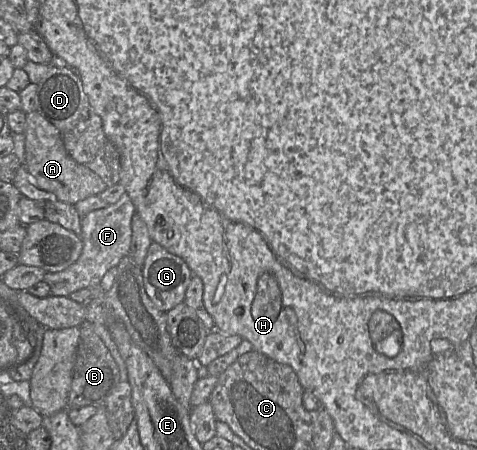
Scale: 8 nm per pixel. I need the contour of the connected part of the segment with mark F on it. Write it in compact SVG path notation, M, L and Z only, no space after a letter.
M125 192L115 204L92 211L81 218L80 237L83 248L78 260L67 269L46 273L45 281L51 290L51 295L69 297L71 293L87 287L99 287L105 273L117 267L120 260L129 254L132 241L132 218L136 213L131 198Z

